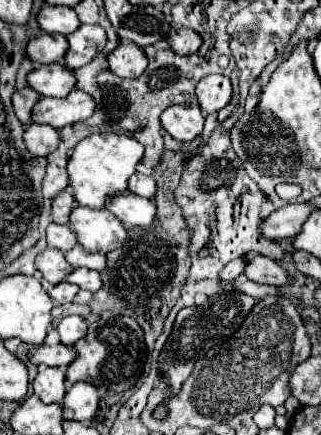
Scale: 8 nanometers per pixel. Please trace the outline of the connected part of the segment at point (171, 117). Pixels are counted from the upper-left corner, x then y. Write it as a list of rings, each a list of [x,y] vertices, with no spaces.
[[[175,104],[161,114],[163,128],[177,140],[193,140],[203,130],[203,114],[197,104]]]

